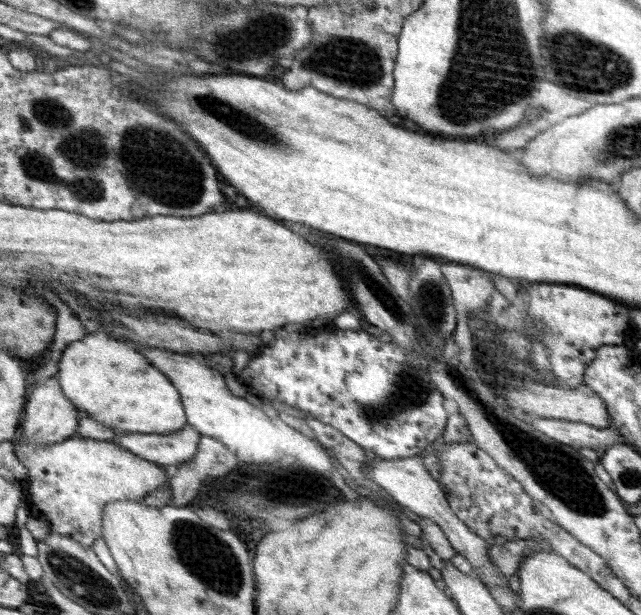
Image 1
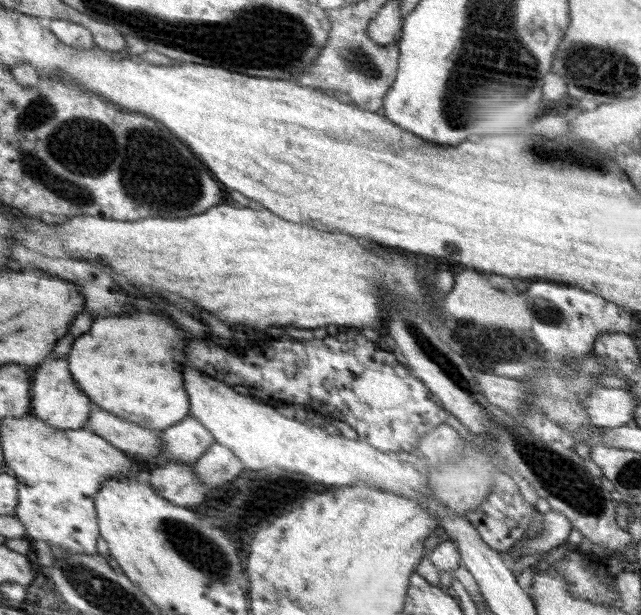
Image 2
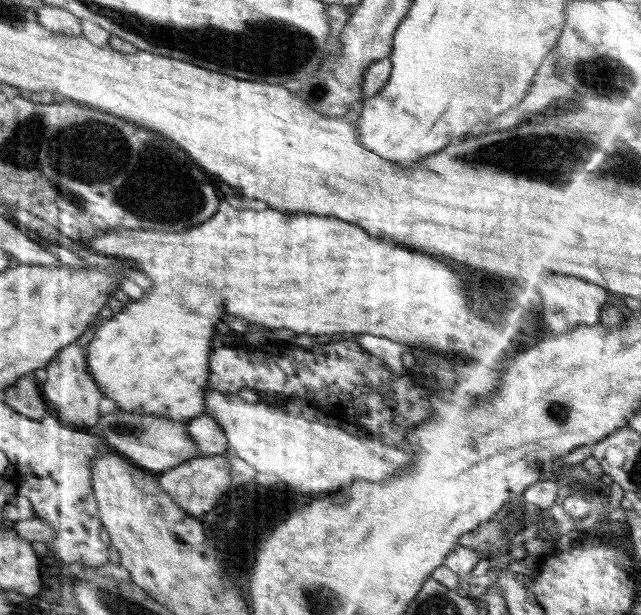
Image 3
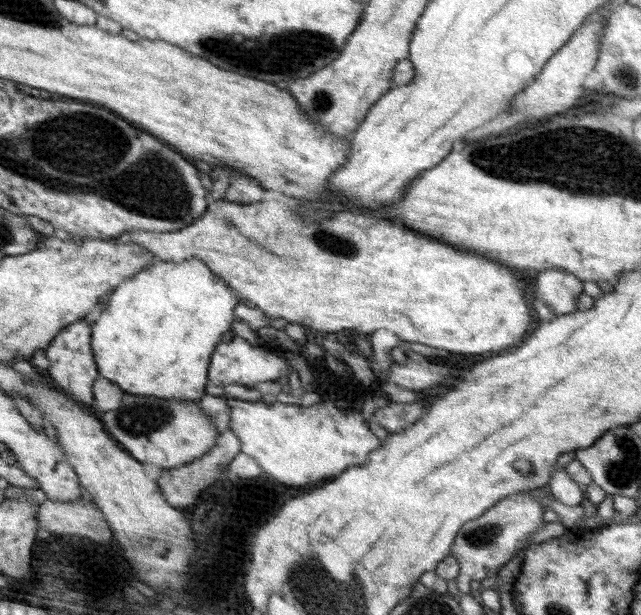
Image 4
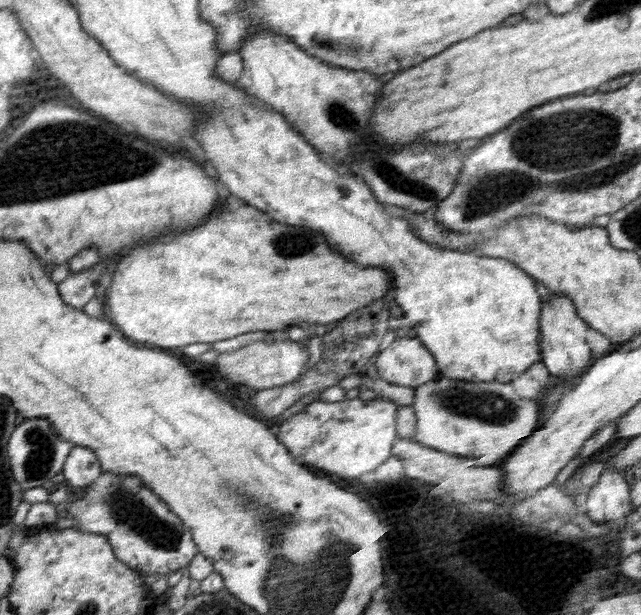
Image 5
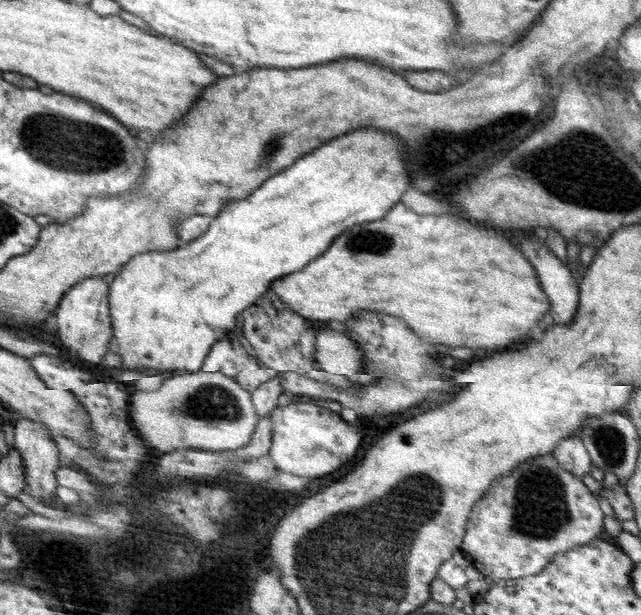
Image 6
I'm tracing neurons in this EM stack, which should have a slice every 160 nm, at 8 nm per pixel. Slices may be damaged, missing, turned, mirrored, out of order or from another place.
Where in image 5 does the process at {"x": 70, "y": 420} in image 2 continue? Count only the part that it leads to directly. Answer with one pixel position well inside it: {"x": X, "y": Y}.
{"x": 563, "y": 351}

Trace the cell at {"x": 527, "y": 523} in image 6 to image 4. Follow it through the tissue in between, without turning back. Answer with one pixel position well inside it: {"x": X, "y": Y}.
{"x": 481, "y": 547}

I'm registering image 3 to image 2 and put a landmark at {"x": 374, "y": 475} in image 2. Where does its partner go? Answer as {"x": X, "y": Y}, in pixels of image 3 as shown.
{"x": 381, "y": 482}

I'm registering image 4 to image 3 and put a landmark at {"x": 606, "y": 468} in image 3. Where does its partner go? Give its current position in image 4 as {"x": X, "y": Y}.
{"x": 594, "y": 470}

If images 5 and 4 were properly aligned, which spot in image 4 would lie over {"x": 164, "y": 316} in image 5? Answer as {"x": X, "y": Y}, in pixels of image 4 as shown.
{"x": 482, "y": 320}

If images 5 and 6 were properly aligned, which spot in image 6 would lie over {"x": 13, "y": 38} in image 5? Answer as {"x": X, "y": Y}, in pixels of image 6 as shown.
{"x": 624, "y": 42}

